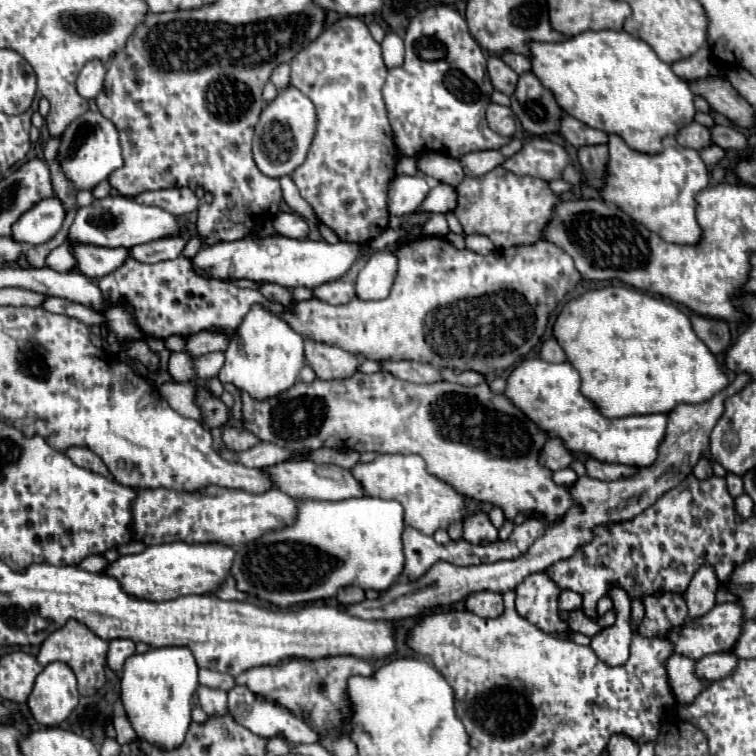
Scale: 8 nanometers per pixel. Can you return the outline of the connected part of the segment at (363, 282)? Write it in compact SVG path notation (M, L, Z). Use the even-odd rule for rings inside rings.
M395 248L373 252L357 274L357 282L355 282L357 298L361 300L387 298L395 276L397 276Z

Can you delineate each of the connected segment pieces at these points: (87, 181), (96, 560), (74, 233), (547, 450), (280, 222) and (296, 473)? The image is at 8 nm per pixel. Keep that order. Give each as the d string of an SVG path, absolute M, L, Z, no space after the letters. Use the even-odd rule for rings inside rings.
M89 110L77 120L73 120L61 138L63 142L59 150L59 160L61 160L61 166L67 178L75 182L77 190L91 190L97 182L105 180L113 170L123 166L117 128L113 126L113 122L103 118L99 112Z
M87 556L77 564L77 568L87 570L87 572L101 572L107 566L107 560L103 556Z
M107 196L103 200L93 200L89 206L83 206L77 210L75 222L69 230L69 238L55 248L47 256L47 266L55 272L69 272L75 268L73 254L69 252L69 242L85 242L93 246L105 246L105 248L131 248L137 244L147 244L161 238L181 236L183 228L187 228L187 222L183 222L179 216L159 208L159 206L145 206L137 204L133 198L127 196Z
M553 438L553 440L547 440L541 454L539 454L539 464L549 468L549 470L561 470L561 468L567 468L569 462L573 460L573 456L569 454L569 450L563 446L561 440Z
M283 212L273 218L273 226L277 234L285 234L287 238L305 238L309 232L309 226L305 218L301 218L295 212Z
M311 460L299 462L279 462L275 466L263 468L263 472L271 478L273 486L291 498L317 498L317 500L345 500L365 496L353 474L335 464L317 464Z

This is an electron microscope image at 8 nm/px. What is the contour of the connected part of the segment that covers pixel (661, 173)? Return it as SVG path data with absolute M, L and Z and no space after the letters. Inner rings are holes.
M617 134L609 136L609 162L605 186L599 190L605 202L613 202L635 222L659 234L665 242L697 244L701 228L695 220L695 194L709 184L709 174L697 150L683 148L673 136L663 138L663 152L643 154L631 150Z

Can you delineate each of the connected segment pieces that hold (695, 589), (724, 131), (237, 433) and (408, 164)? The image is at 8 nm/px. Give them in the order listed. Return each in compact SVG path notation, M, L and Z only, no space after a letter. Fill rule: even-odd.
M701 566L693 580L689 582L689 588L685 592L689 618L699 618L705 612L709 612L715 606L715 592L719 588L719 580L713 566Z
M715 124L715 126L709 128L709 132L711 132L713 144L715 144L715 146L721 146L721 148L725 148L725 150L727 150L727 148L741 150L741 148L745 146L745 136L739 134L739 132L735 132L733 128L725 128L725 126Z
M223 428L223 434L221 434L221 440L223 440L223 446L225 450L235 450L235 452L241 452L241 450L247 450L251 446L255 446L259 442L259 438L253 438L253 434L249 434L245 428Z
M401 158L395 166L395 174L417 174L417 166L415 166L415 158Z

